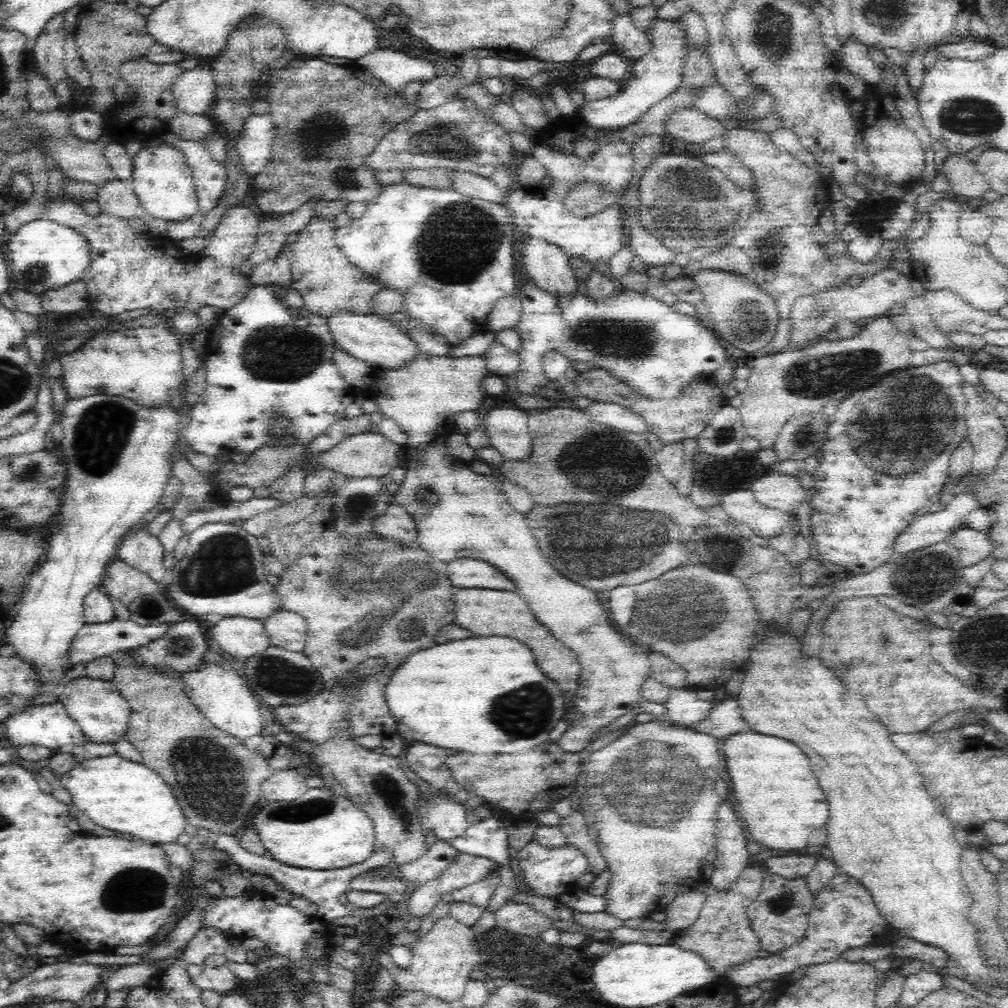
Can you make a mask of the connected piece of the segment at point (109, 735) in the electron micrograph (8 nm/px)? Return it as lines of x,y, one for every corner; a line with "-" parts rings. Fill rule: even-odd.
80,677
63,686
58,700
65,706
70,718
81,728
87,742
116,744
125,738
130,722
130,705
114,686
113,681

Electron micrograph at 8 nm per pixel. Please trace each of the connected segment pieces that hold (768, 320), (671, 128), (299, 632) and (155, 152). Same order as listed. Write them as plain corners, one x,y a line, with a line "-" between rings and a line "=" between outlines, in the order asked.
716,269
701,270
691,276
702,291
703,301
708,305
714,332
723,343
732,343
748,354
760,350
774,339
777,332
778,307
774,298
765,293
750,276
=
695,109
672,112
666,120
664,134
697,147
715,136
729,133
729,123
720,122
=
278,610
264,619
269,644
290,652
303,652
307,639
307,624
296,612
=
168,143
144,146
133,157
133,161
134,176
129,185
146,213
160,220
172,222
191,217
198,210
193,172
180,149

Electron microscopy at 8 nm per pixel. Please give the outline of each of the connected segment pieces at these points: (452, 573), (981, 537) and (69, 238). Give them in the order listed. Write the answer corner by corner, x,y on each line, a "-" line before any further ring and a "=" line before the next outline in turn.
455,559
447,564
447,577
457,590
480,588
489,590
514,590
516,586
503,572
488,562
475,559
=
966,525
956,530
949,539
958,550
959,566
969,568
989,558
993,552
993,545
988,533
977,532
=
45,218
21,226
7,237
4,248
11,282
18,290
32,292
39,297
44,292
83,280
90,262
91,248
87,238
63,224

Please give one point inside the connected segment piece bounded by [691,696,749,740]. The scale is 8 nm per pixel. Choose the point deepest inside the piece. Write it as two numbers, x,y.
725,719

